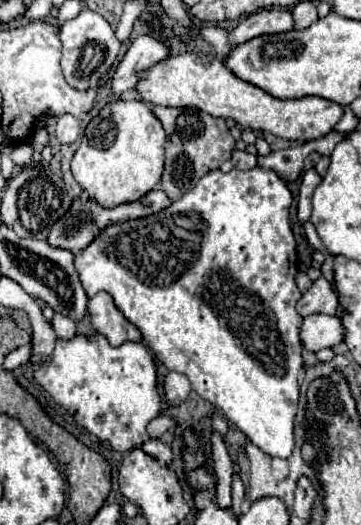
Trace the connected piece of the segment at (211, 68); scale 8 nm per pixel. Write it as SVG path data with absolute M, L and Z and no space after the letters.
M184 51L178 55L170 55L168 59L152 65L150 69L140 73L138 85L134 91L152 105L166 107L196 107L214 117L234 119L244 129L252 131L268 131L288 141L312 141L328 135L334 125L342 119L344 107L322 99L322 97L300 97L300 99L276 99L270 93L242 81L226 69L222 61L214 55Z

